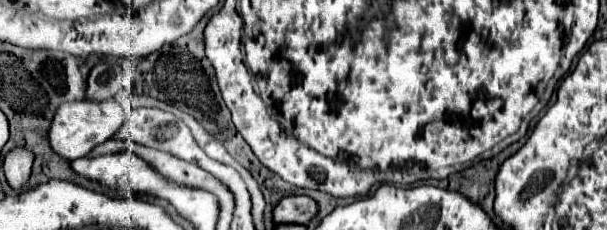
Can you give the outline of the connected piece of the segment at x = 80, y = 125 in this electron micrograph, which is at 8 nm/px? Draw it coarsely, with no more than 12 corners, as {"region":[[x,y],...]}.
{"region":[[114,100],[62,104],[50,144],[68,160],[112,138],[130,114]]}

